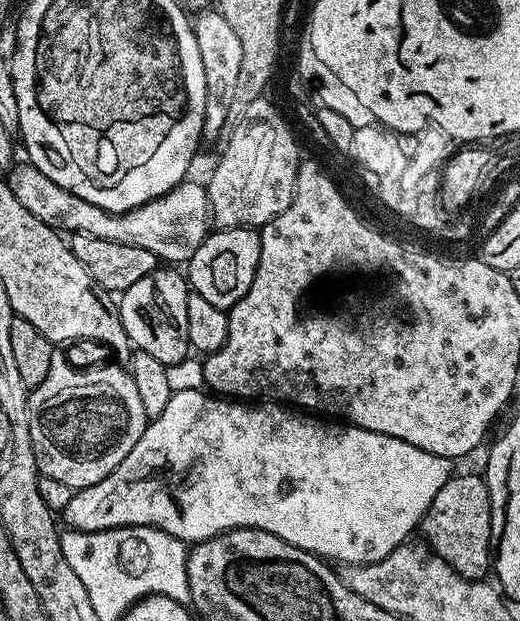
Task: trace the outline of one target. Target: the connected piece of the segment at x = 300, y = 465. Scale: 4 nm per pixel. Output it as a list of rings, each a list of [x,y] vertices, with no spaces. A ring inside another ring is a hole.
[[[176,389],[171,395],[169,404],[165,404],[165,412],[161,412],[161,416],[148,421],[141,440],[137,440],[137,444],[133,444],[129,456],[125,456],[125,460],[121,460],[121,464],[117,464],[117,468],[113,468],[113,472],[109,472],[109,476],[105,476],[105,480],[72,493],[69,508],[61,511],[62,525],[81,532],[116,530],[122,526],[152,526],[161,532],[169,532],[169,536],[177,536],[177,540],[188,544],[204,542],[213,536],[223,534],[226,530],[240,530],[253,526],[256,530],[273,532],[273,536],[281,536],[281,540],[302,550],[307,550],[310,554],[317,554],[320,558],[330,560],[332,563],[367,566],[370,562],[376,562],[389,556],[389,552],[393,552],[410,539],[407,537],[414,530],[416,533],[429,504],[433,504],[433,496],[437,496],[437,492],[441,492],[443,485],[453,476],[452,459],[413,448],[413,444],[405,444],[405,440],[397,440],[393,436],[378,434],[360,426],[336,424],[334,421],[324,420],[319,416],[292,412],[279,404],[263,404],[260,405],[263,406],[260,410],[254,410],[251,407],[254,405],[244,404],[239,400],[228,401],[226,397],[200,390]]]

